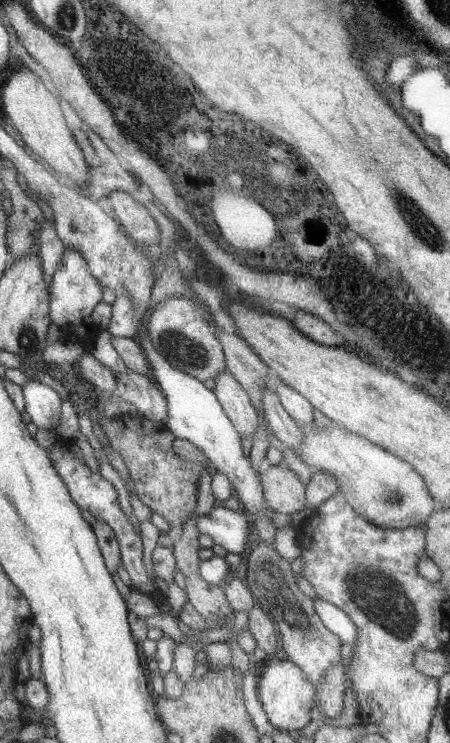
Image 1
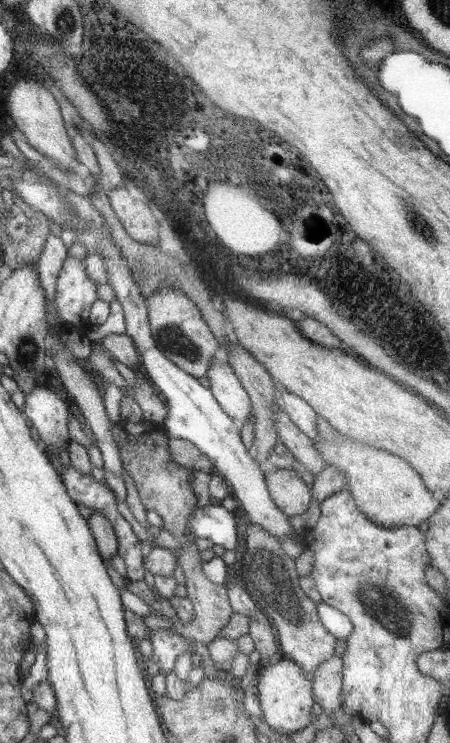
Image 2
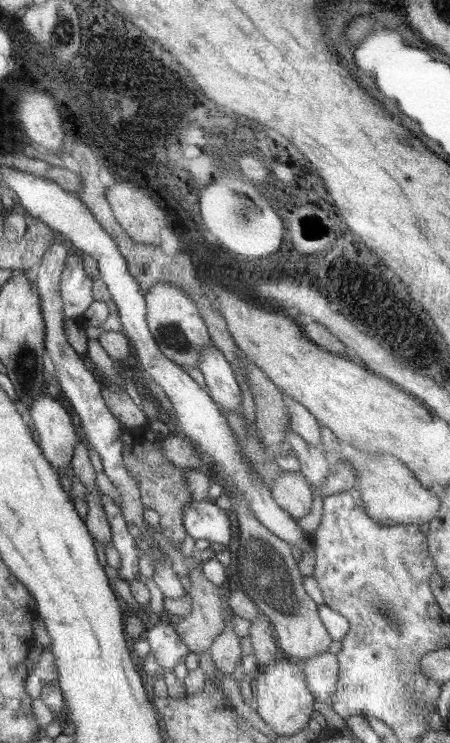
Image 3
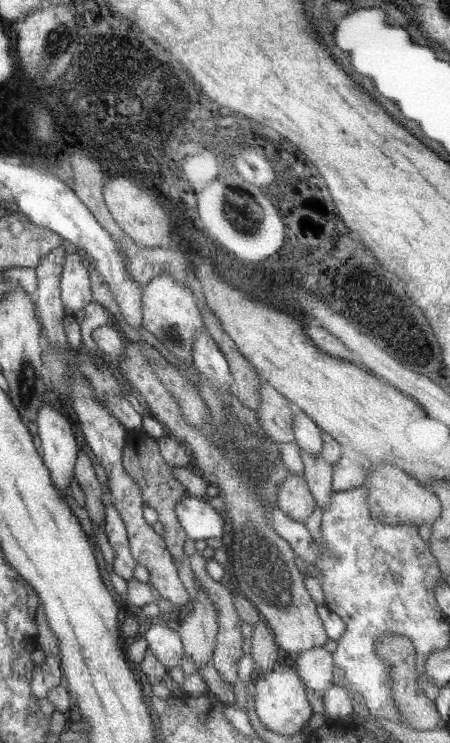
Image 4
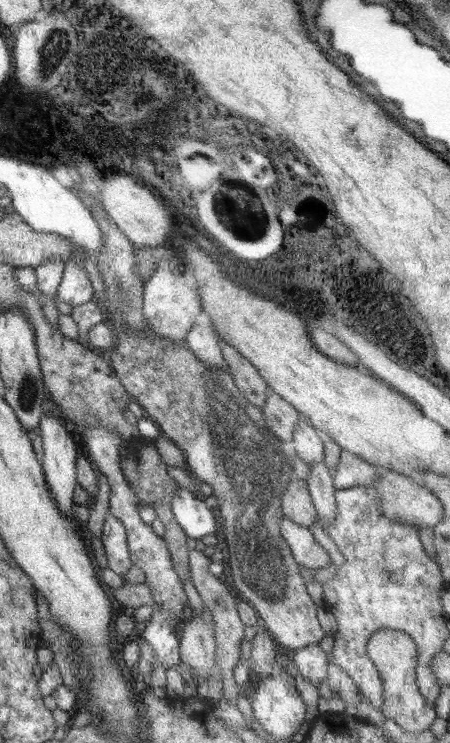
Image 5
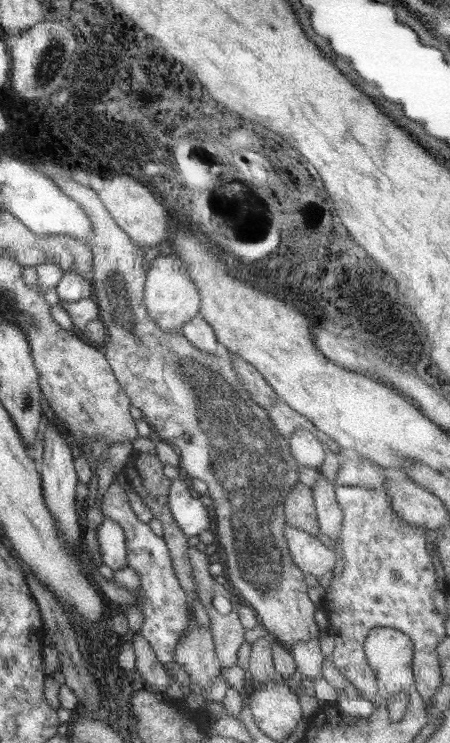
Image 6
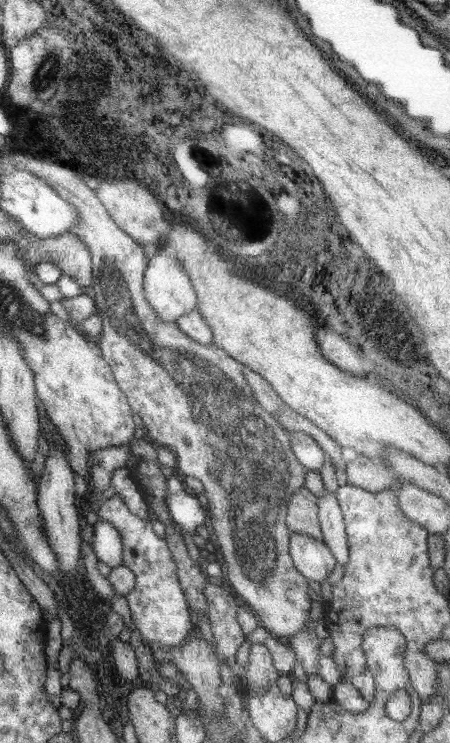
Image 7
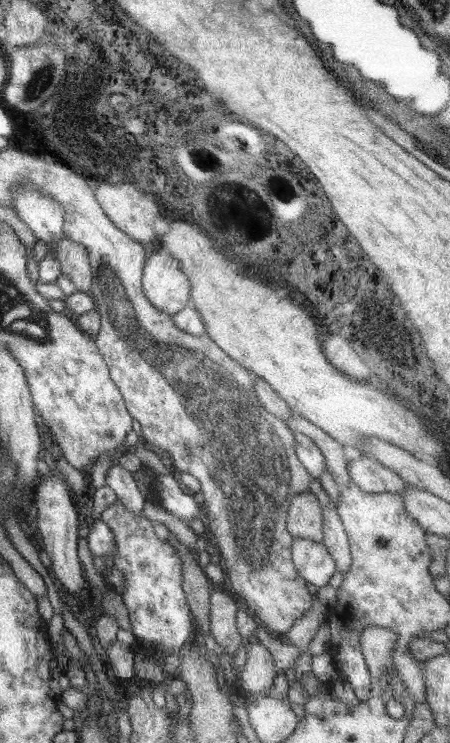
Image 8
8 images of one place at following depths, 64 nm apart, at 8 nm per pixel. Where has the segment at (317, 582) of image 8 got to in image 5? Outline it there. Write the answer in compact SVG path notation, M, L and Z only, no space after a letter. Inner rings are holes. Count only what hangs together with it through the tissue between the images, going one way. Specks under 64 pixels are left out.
M284 516L280 519L278 526L298 564L309 568L312 572L313 570L318 571L320 568L326 569L332 564L328 552L314 539L310 529L302 527Z

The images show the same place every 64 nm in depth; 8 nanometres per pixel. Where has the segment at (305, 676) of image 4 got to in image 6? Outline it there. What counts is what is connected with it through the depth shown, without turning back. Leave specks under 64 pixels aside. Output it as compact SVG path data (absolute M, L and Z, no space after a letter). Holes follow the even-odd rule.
M320 637L296 642L289 648L297 664L298 672L310 679L322 677L322 662L326 658L320 651Z

